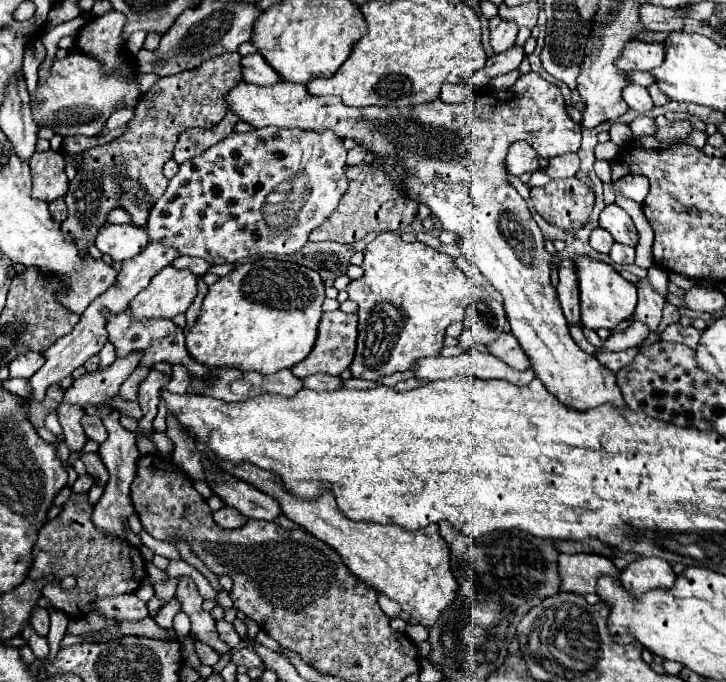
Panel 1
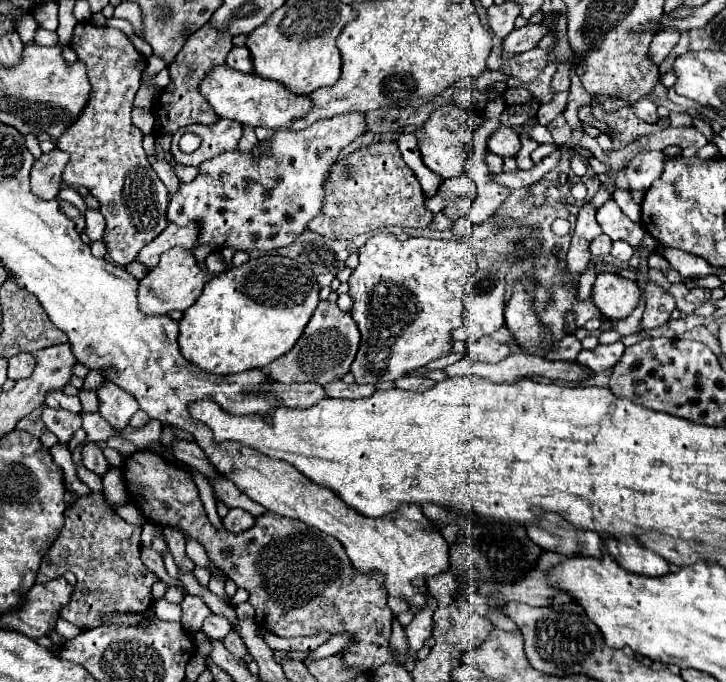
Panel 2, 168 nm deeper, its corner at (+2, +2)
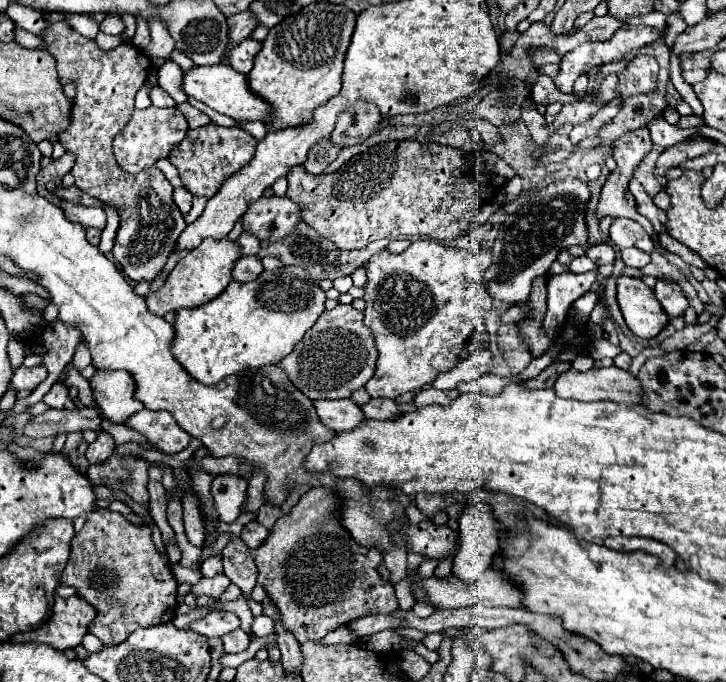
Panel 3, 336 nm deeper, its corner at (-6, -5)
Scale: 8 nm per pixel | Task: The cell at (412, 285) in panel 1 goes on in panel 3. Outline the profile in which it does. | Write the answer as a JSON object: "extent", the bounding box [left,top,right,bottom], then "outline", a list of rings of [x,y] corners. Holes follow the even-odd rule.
{"extent":[364,240,490,398],"outline":[[[434,240],[412,242],[402,254],[392,254],[388,248],[384,248],[376,252],[366,266],[368,282],[364,286],[364,324],[374,334],[378,362],[374,376],[364,388],[372,398],[398,398],[404,392],[416,392],[424,384],[434,382],[440,372],[446,372],[460,362],[462,350],[490,312],[486,306],[482,306],[484,270],[478,266],[478,260],[472,252],[444,246]]]}

